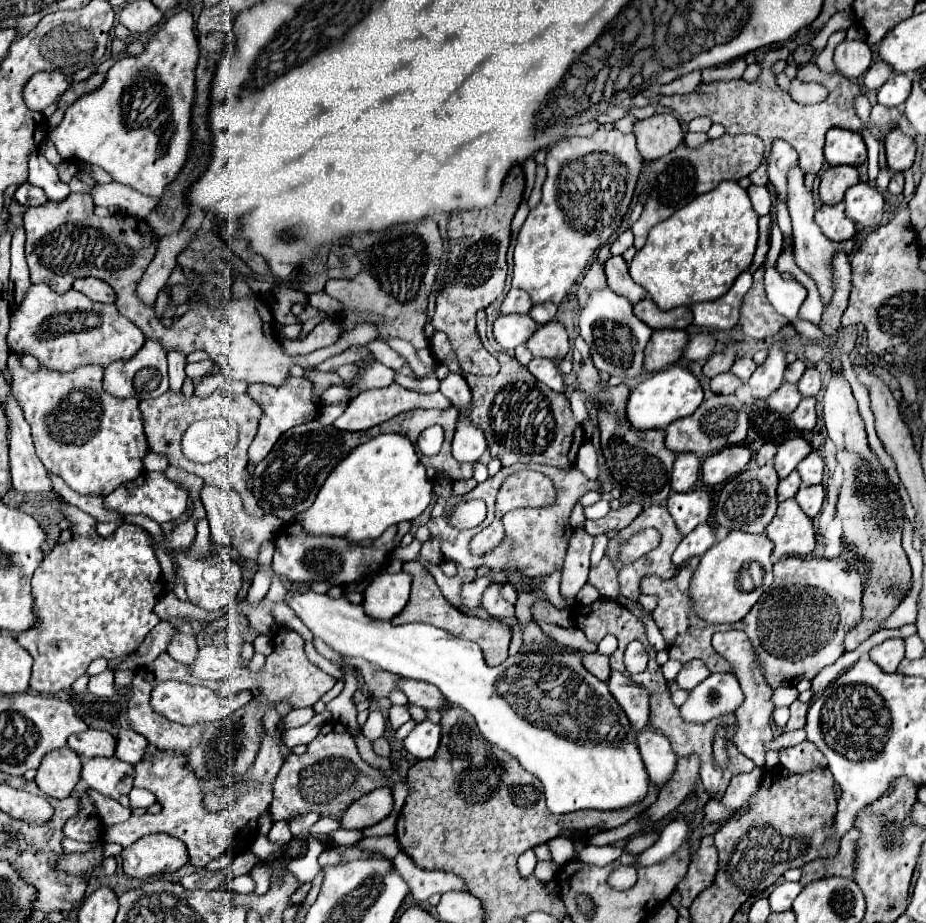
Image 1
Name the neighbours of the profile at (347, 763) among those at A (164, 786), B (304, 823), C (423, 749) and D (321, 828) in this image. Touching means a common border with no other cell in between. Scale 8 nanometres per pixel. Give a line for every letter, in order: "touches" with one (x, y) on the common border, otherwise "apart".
A: touches (272, 785)
B: touches (305, 813)
C: apart
D: touches (329, 816)

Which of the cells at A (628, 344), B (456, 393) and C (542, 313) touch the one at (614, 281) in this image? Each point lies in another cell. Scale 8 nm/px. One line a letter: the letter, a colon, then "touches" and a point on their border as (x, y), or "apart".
A: touches (620, 295)
B: apart
C: apart

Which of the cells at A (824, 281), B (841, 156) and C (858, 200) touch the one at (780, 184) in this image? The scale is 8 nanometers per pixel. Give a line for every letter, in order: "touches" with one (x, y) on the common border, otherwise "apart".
A: touches (787, 182)
B: apart
C: apart

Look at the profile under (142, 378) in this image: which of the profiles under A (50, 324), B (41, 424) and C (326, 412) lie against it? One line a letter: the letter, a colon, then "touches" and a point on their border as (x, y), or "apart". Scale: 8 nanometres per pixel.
A: touches (128, 359)
B: touches (110, 395)
C: apart

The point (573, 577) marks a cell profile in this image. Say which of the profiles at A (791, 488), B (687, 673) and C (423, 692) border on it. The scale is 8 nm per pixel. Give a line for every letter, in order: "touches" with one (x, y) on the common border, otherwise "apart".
A: apart
B: apart
C: apart

